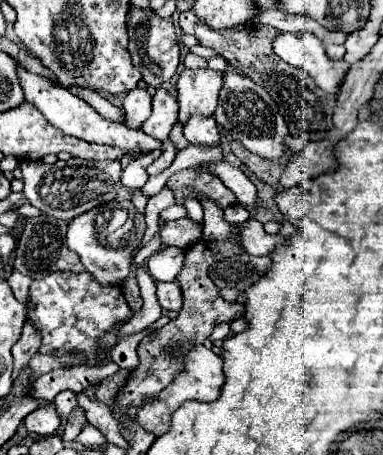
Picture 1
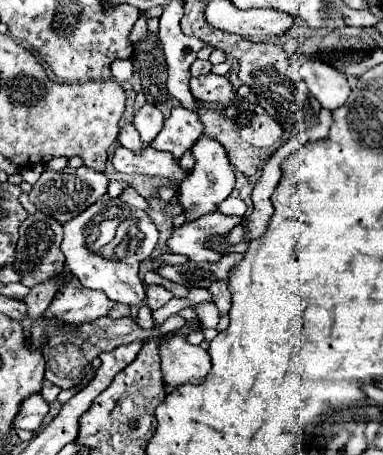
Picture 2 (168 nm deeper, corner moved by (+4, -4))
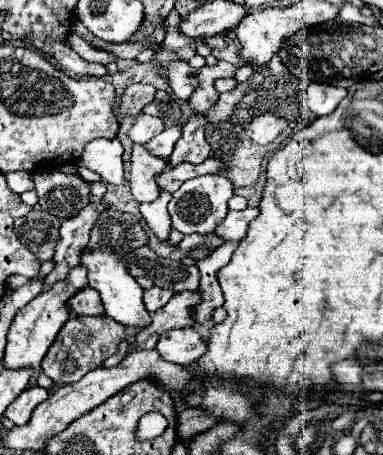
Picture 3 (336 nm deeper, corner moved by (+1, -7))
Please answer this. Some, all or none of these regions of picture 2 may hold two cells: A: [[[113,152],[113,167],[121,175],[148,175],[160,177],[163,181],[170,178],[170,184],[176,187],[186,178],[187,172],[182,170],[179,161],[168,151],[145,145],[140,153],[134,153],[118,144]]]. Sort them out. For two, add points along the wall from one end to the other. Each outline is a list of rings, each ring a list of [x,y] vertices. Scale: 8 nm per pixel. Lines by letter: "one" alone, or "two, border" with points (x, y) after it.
A: one

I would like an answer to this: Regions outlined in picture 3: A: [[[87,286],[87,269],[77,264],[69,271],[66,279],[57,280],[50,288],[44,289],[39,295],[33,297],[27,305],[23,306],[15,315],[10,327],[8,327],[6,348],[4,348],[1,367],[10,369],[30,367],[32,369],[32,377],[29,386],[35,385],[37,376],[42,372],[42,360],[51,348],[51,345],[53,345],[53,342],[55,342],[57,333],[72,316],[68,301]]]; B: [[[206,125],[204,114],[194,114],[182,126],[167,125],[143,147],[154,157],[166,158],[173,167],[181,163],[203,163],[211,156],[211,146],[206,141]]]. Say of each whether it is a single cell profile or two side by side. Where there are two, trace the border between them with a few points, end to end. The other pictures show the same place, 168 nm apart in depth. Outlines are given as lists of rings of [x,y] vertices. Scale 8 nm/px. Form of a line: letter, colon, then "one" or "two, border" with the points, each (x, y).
A: one
B: two, border (182, 126), (180, 135), (174, 142), (172, 151), (167, 158)

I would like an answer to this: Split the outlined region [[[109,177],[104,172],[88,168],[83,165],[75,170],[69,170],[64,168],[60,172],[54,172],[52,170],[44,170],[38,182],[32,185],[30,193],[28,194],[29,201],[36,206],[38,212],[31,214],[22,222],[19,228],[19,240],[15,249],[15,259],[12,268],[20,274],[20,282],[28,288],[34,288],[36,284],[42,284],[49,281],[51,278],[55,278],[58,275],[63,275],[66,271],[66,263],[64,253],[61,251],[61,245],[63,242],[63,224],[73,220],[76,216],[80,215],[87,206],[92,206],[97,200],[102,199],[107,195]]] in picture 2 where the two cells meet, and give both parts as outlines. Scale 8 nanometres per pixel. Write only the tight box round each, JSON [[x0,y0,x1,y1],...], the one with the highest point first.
[[28,165,109,225],[11,211,65,289]]

